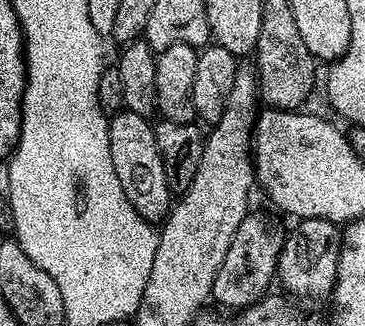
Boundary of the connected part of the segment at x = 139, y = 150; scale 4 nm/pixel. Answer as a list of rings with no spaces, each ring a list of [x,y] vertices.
[[[129,111],[113,114],[108,124],[112,167],[116,167],[116,179],[120,179],[128,203],[136,207],[136,211],[145,221],[161,222],[172,208],[172,186],[164,171],[160,151],[156,147],[154,125],[147,118]]]

